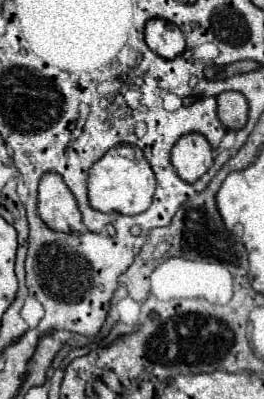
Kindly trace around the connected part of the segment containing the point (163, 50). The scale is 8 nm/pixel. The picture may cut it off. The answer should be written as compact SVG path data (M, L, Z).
M160 17L150 19L146 23L144 35L146 35L148 47L164 59L174 59L186 49L182 31L174 23L168 23L166 19L160 19Z

